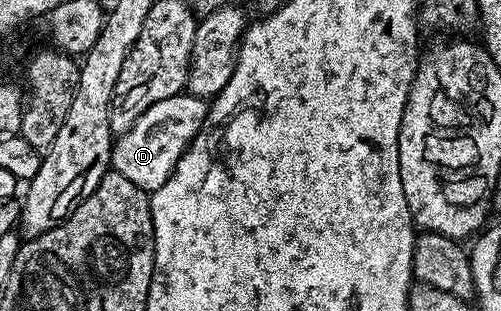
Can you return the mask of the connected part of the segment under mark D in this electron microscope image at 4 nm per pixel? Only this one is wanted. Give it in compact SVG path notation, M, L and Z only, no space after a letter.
M186 92L169 96L169 100L157 100L128 130L114 139L110 169L121 172L121 176L133 180L142 190L153 192L161 188L203 126L208 109L208 99Z

